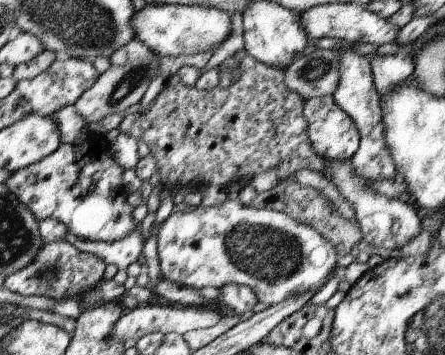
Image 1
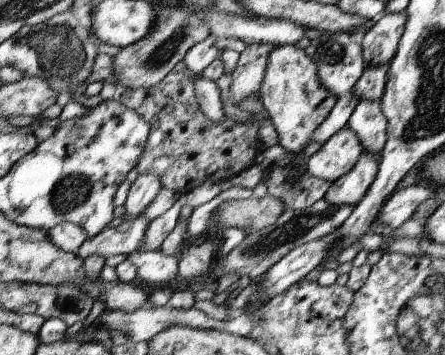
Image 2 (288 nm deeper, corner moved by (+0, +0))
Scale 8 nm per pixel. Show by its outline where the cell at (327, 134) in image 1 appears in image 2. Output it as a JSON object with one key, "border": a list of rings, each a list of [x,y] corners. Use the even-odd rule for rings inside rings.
{"border":[[[345,126],[325,144],[321,144],[321,148],[309,160],[305,160],[305,172],[333,184],[337,178],[349,174],[355,168],[361,154],[363,146],[359,144],[353,130]]]}

